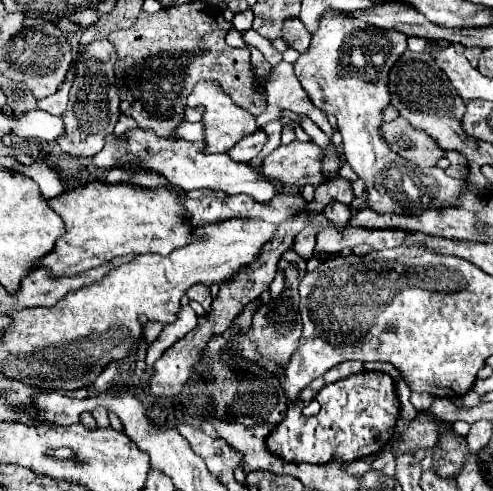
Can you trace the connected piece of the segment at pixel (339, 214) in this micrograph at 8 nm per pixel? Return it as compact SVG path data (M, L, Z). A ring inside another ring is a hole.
M330 203L326 209L324 209L324 217L328 219L330 227L334 227L336 231L344 231L348 227L348 221L352 217L348 205L344 203Z

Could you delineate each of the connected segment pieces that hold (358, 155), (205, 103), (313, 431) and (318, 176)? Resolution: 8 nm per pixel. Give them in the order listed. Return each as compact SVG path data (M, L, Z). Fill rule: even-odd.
M328 11L320 19L320 27L314 33L310 47L298 57L294 63L296 75L306 89L306 93L312 97L312 103L322 109L326 115L334 115L338 121L338 131L342 135L344 155L350 167L356 171L356 175L364 181L364 187L368 191L366 203L376 213L400 213L400 215L420 215L426 209L440 209L440 205L460 205L458 197L466 193L466 181L448 177L440 167L432 169L418 169L414 163L404 161L404 157L392 153L388 149L388 143L384 137L380 137L380 123L382 111L390 105L390 93L388 93L388 73L392 65L400 59L400 55L408 47L408 35L402 35L398 31L382 31L376 27L370 27L368 23L346 17L336 11ZM356 31L364 31L362 45L366 43L368 55L372 53L384 53L386 61L380 67L380 81L372 81L370 75L350 71L342 63L342 47L346 41L350 41L350 35Z
M213 80L200 81L194 91L188 95L188 107L202 107L202 125L204 125L204 143L208 153L226 153L232 145L236 145L242 137L254 133L256 119L246 109L234 105L234 101L224 95L224 91L218 82Z
M362 371L324 385L324 389L316 395L316 401L322 405L322 409L314 417L302 415L302 401L290 403L284 421L268 437L268 447L274 455L294 463L350 463L376 455L394 437L400 401L394 379L386 373Z
M294 141L290 145L280 145L274 153L270 153L262 163L262 172L266 178L284 185L318 187L324 183L320 157L324 157L324 153L316 143Z

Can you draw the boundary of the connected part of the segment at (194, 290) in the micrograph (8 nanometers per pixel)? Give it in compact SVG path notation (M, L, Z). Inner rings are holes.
M196 283L196 285L192 285L190 289L188 289L188 299L194 299L194 301L198 301L206 311L210 309L210 303L212 303L212 295L210 295L210 289L206 287L206 285L200 285L200 283Z

